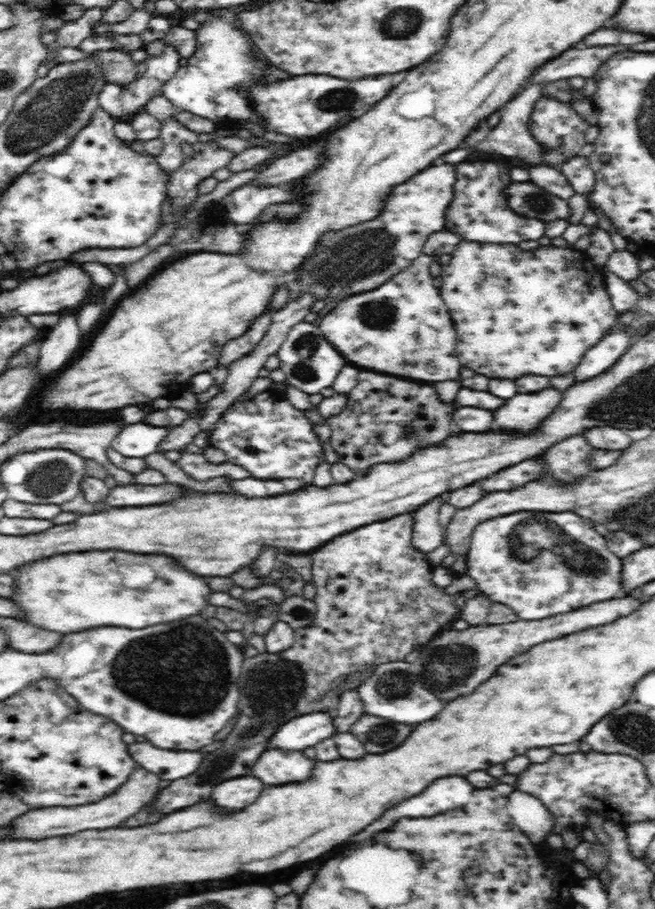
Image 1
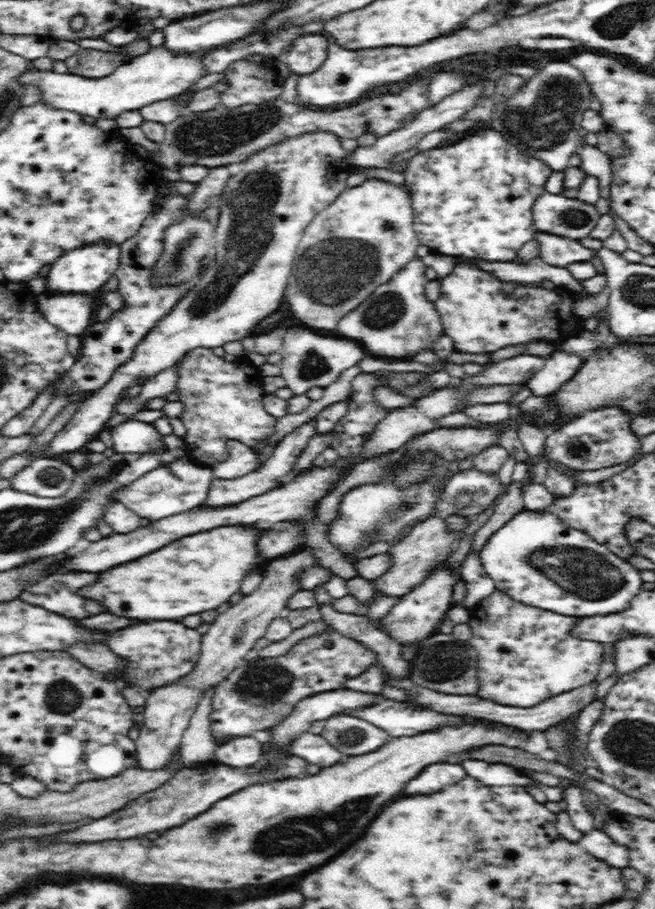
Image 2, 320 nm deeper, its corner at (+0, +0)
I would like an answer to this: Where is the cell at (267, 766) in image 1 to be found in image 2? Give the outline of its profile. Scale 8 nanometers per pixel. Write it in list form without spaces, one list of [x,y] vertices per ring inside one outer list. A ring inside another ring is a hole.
[[[256,735],[226,738],[220,745],[216,744],[214,750],[214,762],[237,768],[256,765],[256,762],[262,761],[263,758]]]

